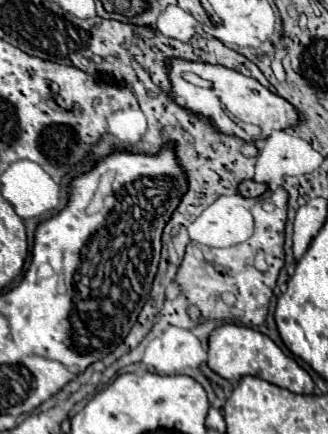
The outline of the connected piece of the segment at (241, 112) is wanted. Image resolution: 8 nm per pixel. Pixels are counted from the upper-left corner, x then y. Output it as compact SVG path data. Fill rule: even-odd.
M170 58L166 62L168 70L168 80L170 80L170 92L168 96L184 110L206 118L218 132L236 136L244 142L254 142L258 138L266 138L274 130L284 130L288 126L294 126L298 122L298 114L292 104L288 104L284 98L278 94L270 92L264 88L258 80L248 78L236 70L224 68L224 66L214 66L214 64L202 64L202 62L188 62L180 58ZM184 72L194 72L196 76L212 82L212 88L200 88L194 84L188 84L182 80ZM244 124L254 124L262 132L260 136L250 136L242 126Z

